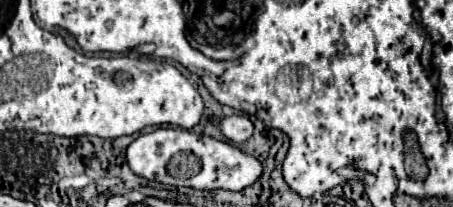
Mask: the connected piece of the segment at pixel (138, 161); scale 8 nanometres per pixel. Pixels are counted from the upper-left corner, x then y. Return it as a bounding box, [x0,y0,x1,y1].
[126,127,262,191]

